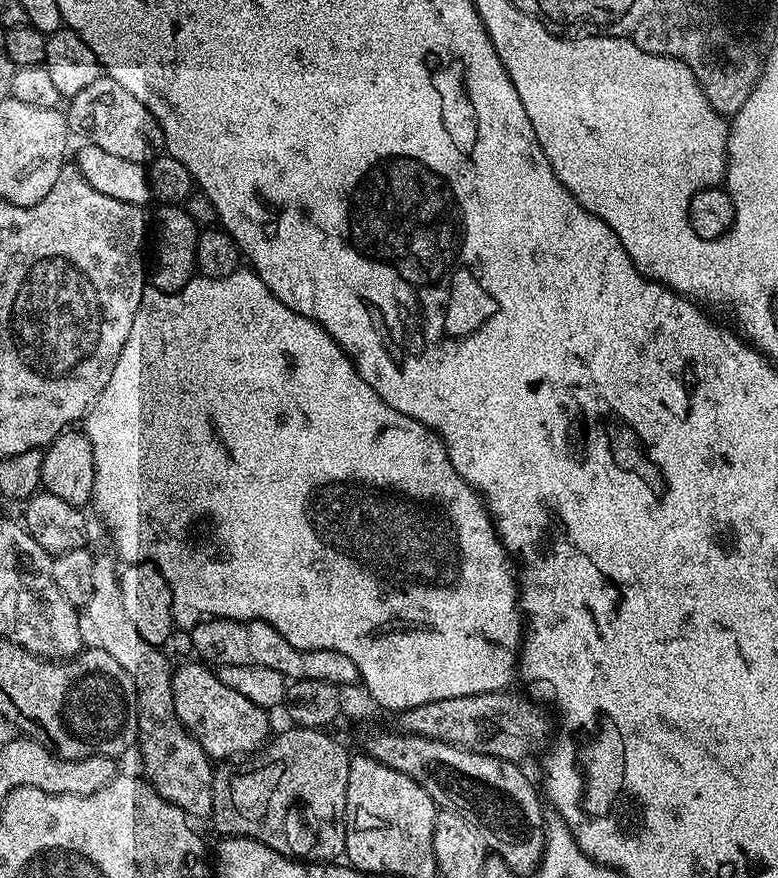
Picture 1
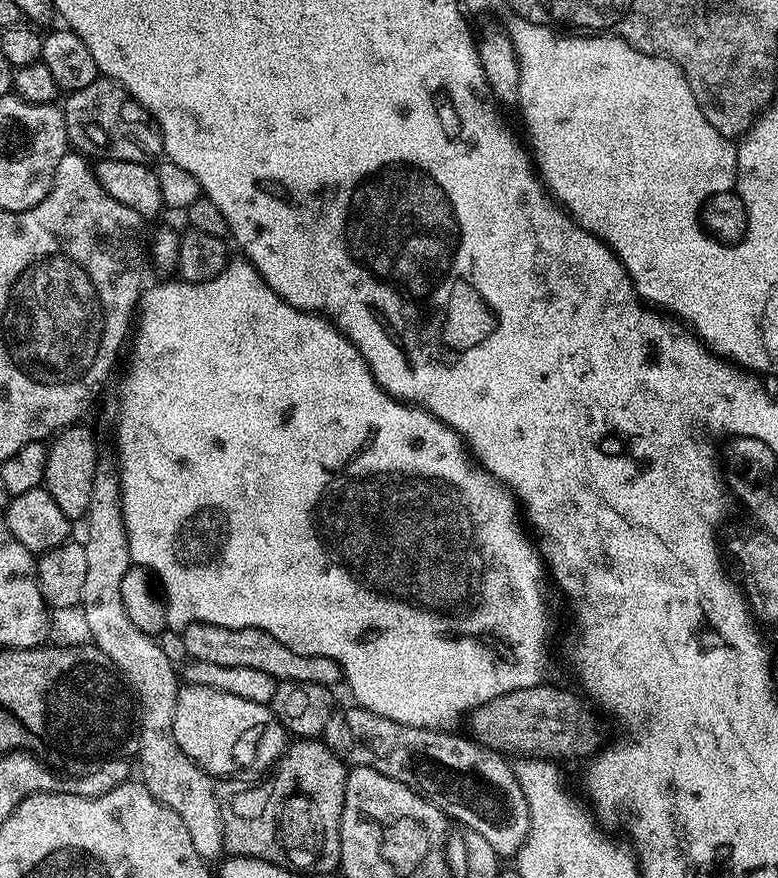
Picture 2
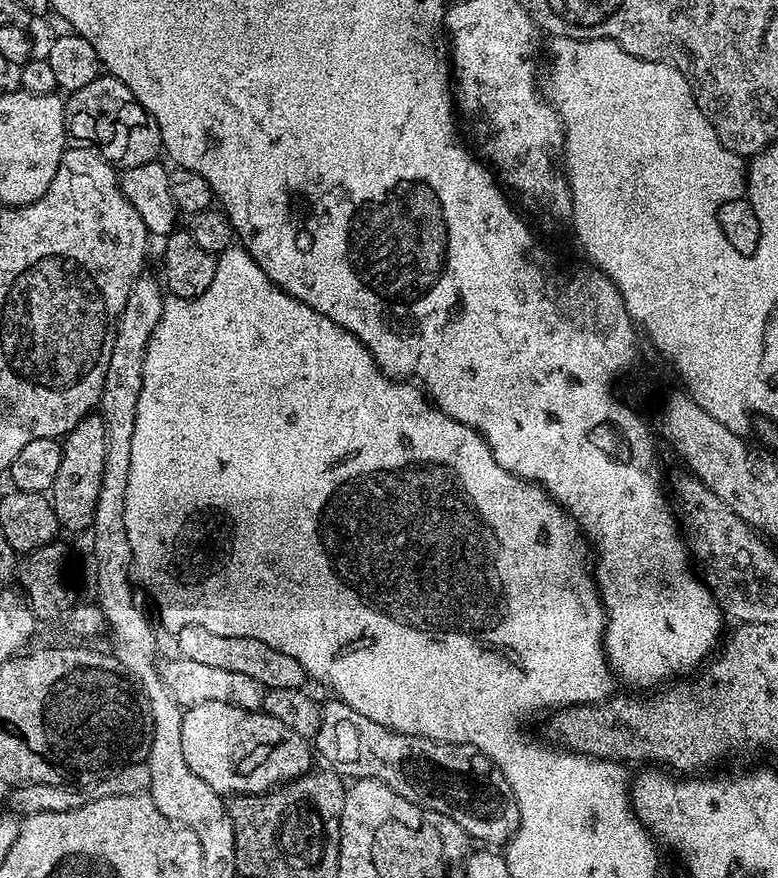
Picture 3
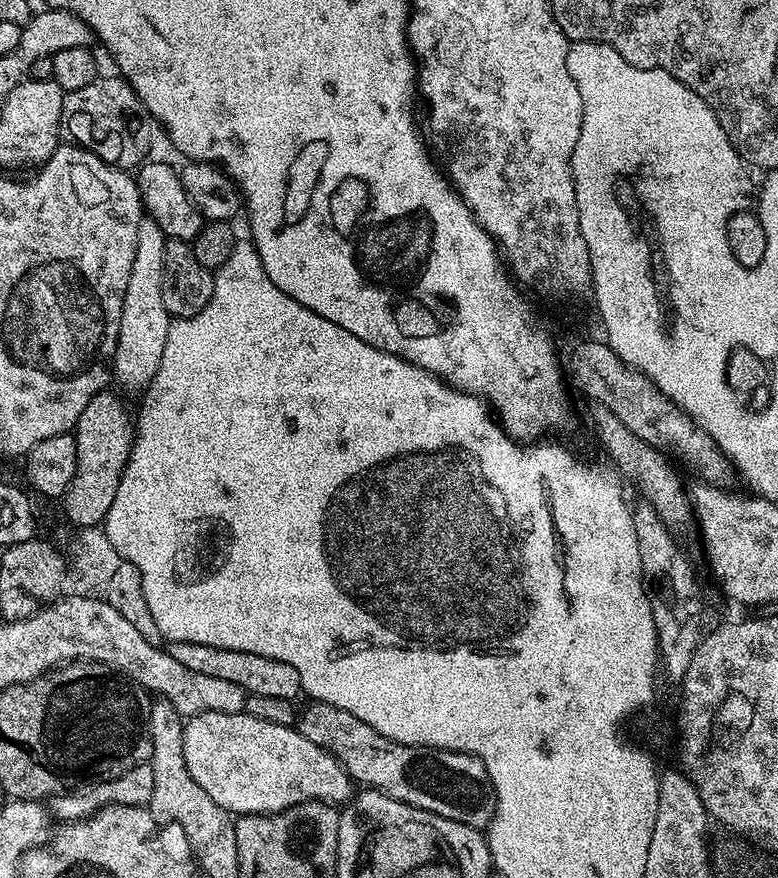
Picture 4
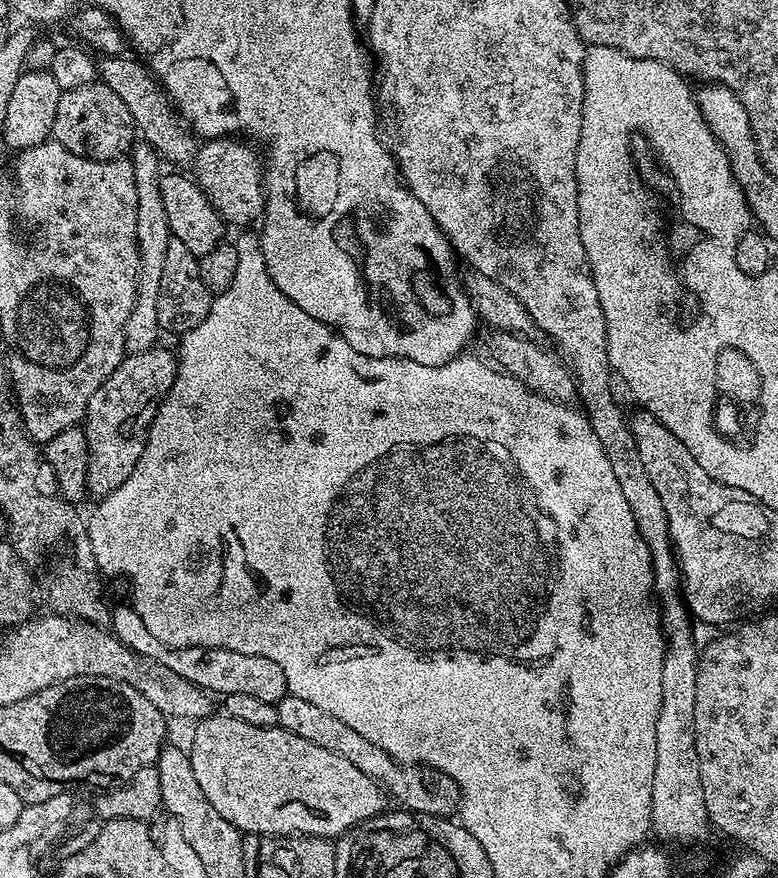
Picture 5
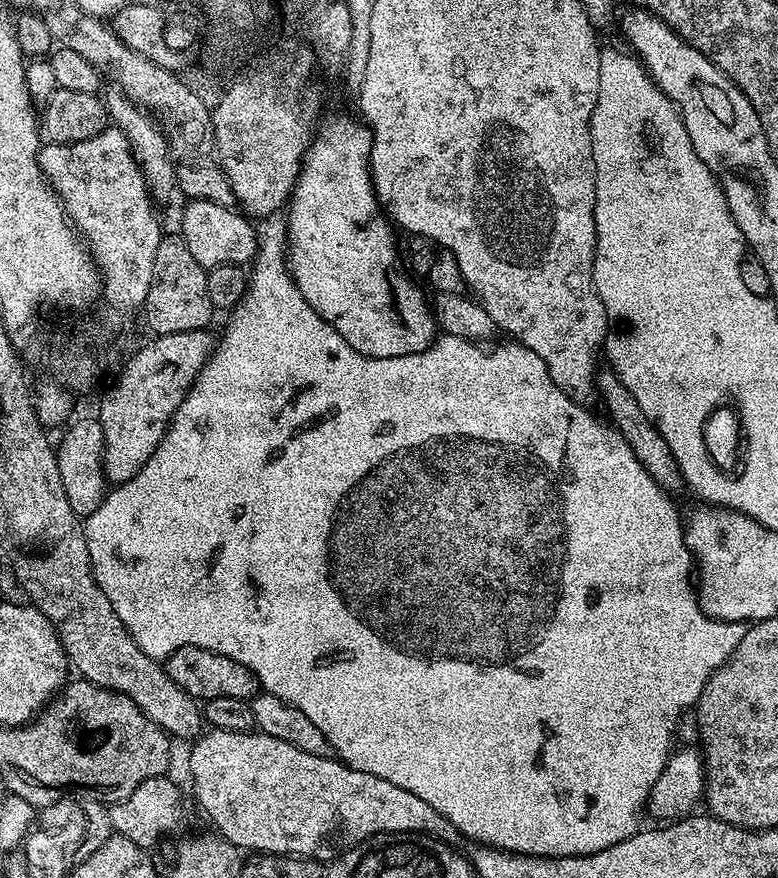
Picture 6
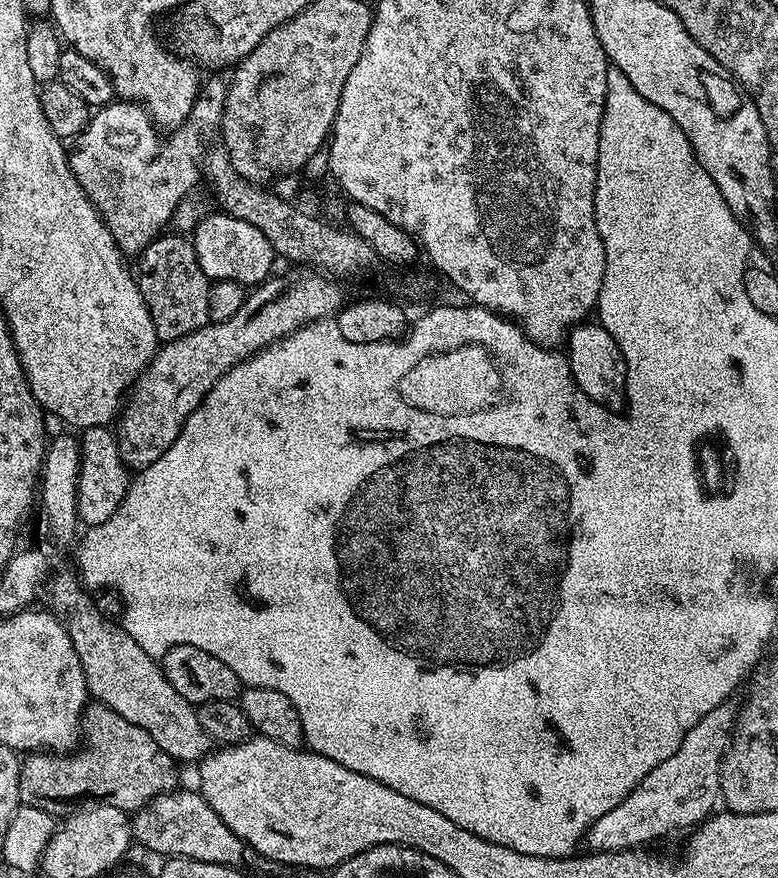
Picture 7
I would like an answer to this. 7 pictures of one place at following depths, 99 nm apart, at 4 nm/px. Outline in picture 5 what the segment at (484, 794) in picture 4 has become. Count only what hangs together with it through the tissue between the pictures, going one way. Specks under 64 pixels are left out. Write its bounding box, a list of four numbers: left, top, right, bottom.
[275,694,458,818]

